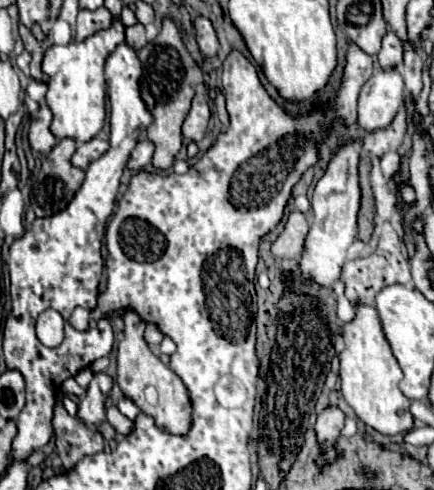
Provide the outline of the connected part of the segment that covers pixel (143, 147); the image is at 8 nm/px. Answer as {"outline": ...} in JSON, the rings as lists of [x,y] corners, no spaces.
{"outline":[[[139,141],[139,143],[135,145],[131,157],[129,157],[127,167],[133,169],[133,171],[143,169],[145,165],[151,163],[151,159],[153,159],[153,151],[155,151],[155,145],[153,145],[151,141]]]}

